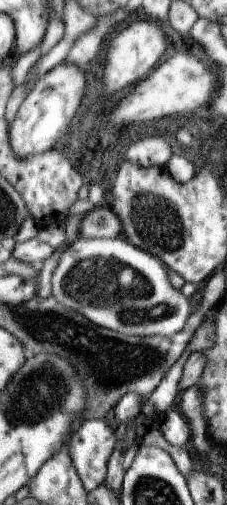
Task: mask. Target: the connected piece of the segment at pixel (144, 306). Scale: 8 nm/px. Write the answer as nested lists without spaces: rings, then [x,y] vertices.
[[[79,236],[76,238],[69,247],[66,247],[62,253],[58,255],[56,261],[56,266],[52,271],[50,278],[51,285],[51,296],[60,304],[63,305],[66,309],[69,309],[71,312],[76,312],[78,315],[85,317],[90,323],[93,323],[95,326],[103,327],[109,330],[114,330],[120,332],[121,334],[127,336],[160,336],[166,337],[174,335],[177,331],[180,331],[186,323],[186,319],[192,313],[190,311],[189,298],[182,295],[180,290],[174,289],[170,286],[167,279],[168,269],[165,265],[153,255],[150,255],[148,252],[142,251],[140,248],[134,247],[130,242],[128,242],[124,237],[115,237],[115,238],[85,238],[84,236]]]

